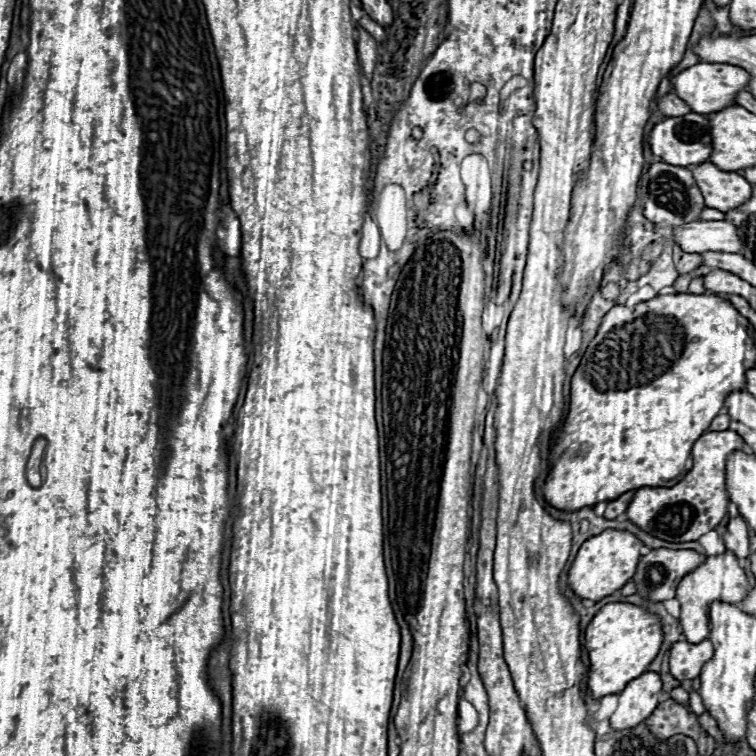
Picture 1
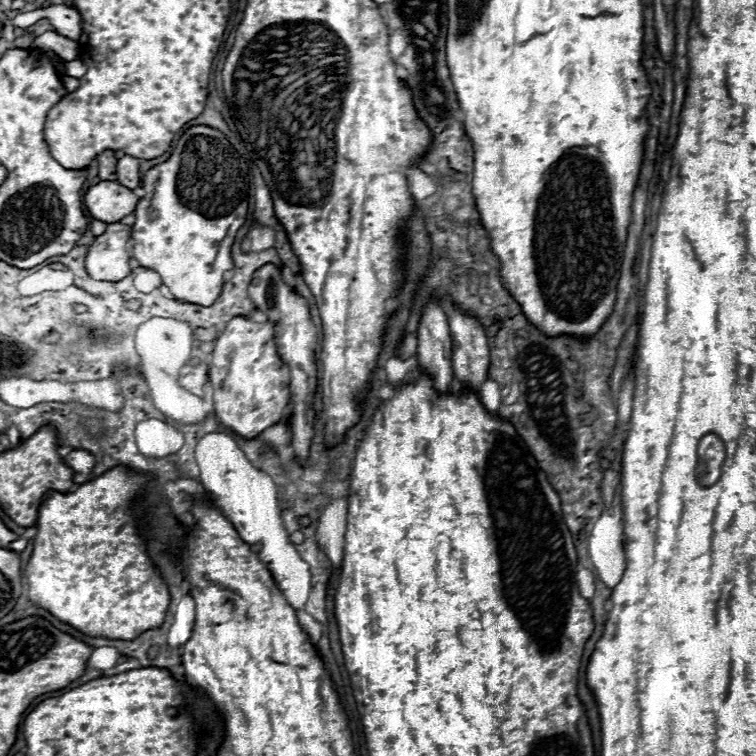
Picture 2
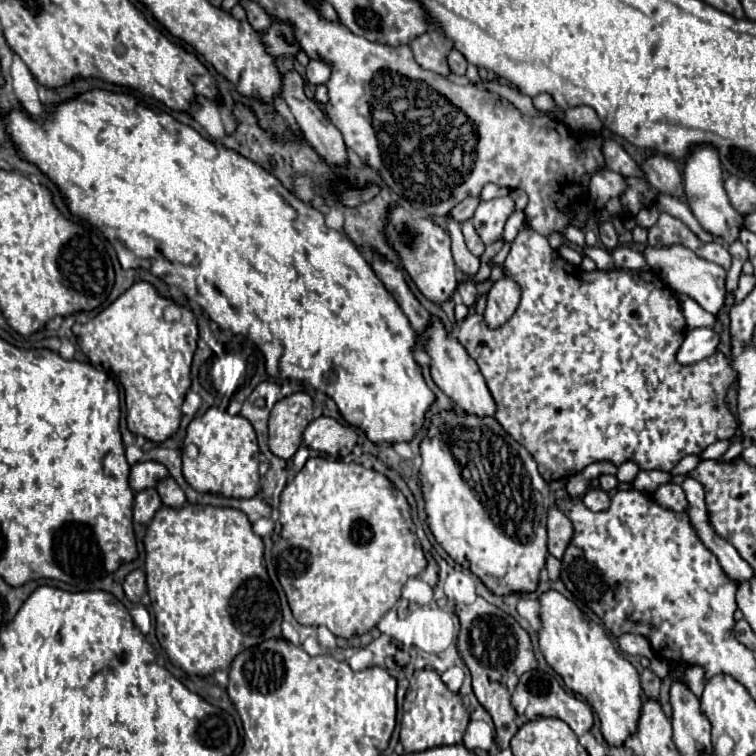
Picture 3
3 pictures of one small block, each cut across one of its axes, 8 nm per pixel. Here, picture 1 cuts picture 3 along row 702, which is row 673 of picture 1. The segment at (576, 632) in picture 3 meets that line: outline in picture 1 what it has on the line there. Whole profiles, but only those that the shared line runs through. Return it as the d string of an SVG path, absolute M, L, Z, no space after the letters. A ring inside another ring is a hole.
M610 602L598 610L588 628L584 630L584 650L590 656L588 690L594 698L618 694L624 686L648 670L652 660L658 656L664 642L662 620L658 614L648 612L642 606L628 602Z

